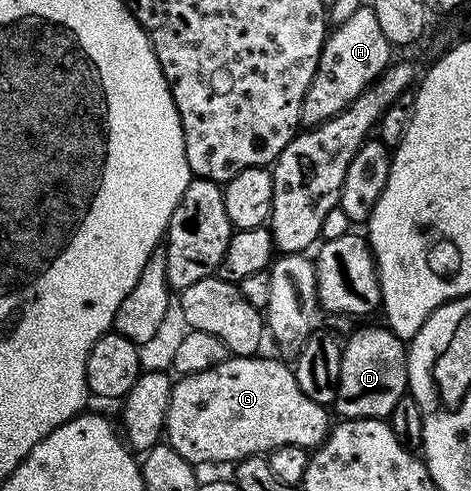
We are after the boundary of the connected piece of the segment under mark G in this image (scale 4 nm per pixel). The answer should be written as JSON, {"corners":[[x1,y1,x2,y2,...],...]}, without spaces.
{"corners":[[232,355,214,369,173,382,164,435,186,461,235,465,251,455,267,456,282,445,315,449,323,443,330,430,329,408,302,393,295,370,283,358,260,358]]}

